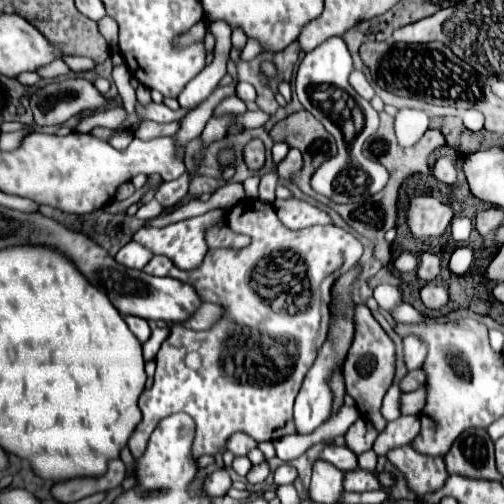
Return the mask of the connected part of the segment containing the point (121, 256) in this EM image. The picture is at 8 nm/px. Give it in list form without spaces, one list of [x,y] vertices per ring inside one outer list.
[[[126,244],[118,254],[116,260],[120,264],[124,264],[126,268],[144,268],[148,264],[148,260],[152,258],[148,248],[142,248],[140,244]]]

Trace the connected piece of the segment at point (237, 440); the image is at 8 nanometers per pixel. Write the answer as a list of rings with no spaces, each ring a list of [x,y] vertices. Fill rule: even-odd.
[[[238,432],[228,440],[228,450],[234,452],[234,456],[246,456],[256,446],[258,446],[258,442],[244,432]]]

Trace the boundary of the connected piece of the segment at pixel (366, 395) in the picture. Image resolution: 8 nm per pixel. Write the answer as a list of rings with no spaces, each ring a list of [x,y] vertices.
[[[358,304],[354,306],[354,340],[344,362],[346,392],[356,400],[360,414],[368,418],[380,432],[386,426],[386,420],[380,416],[380,406],[386,390],[392,384],[392,378],[394,378],[394,342],[374,320],[372,312],[364,304]]]

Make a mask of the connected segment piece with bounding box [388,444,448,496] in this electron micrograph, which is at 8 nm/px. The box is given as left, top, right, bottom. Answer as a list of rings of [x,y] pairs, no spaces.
[[[408,444],[394,448],[388,452],[388,458],[396,468],[406,476],[408,486],[420,496],[432,490],[442,488],[442,482],[446,480],[448,472],[442,458],[422,456],[414,452]]]

